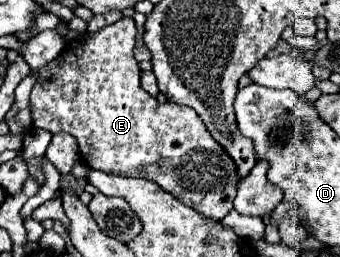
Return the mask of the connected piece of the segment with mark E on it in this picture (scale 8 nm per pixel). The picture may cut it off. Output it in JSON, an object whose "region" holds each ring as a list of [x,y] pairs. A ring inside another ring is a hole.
{"region":[[[123,17],[121,21],[101,29],[97,35],[89,35],[85,45],[67,45],[61,53],[63,61],[59,67],[51,61],[39,71],[39,79],[31,91],[33,125],[51,133],[71,133],[79,143],[83,161],[91,169],[99,169],[111,175],[151,179],[181,203],[193,207],[197,213],[213,221],[221,221],[233,209],[233,199],[239,185],[237,165],[229,153],[225,153],[225,149],[211,137],[193,107],[177,105],[173,101],[159,103],[141,87],[141,70],[137,59],[133,57],[135,35],[135,21]],[[45,75],[53,75],[53,83],[43,83]]]}

